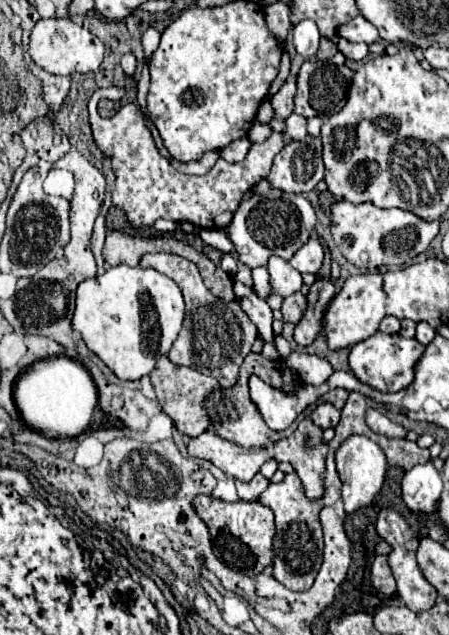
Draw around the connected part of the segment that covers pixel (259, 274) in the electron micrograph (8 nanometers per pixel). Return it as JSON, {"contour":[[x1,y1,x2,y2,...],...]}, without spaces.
{"contour":[[255,267,251,269,253,273,253,291,265,299,267,295,271,295,271,285,269,285,269,273,267,273,267,267]]}

